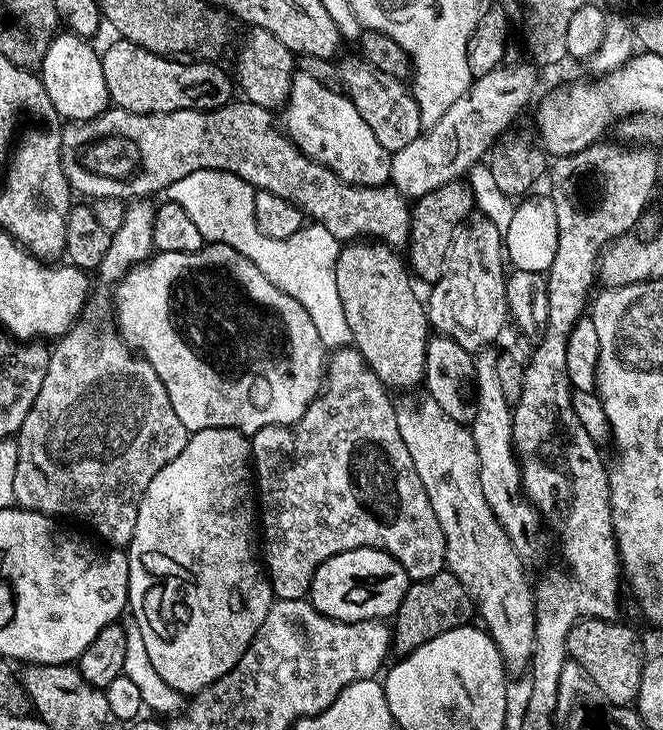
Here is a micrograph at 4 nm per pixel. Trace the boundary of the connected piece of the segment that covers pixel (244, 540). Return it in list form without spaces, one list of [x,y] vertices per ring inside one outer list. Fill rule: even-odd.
[[[235,428],[191,433],[182,454],[154,474],[138,506],[138,522],[134,522],[134,534],[126,549],[128,608],[142,632],[151,665],[176,692],[195,694],[223,678],[252,645],[258,626],[262,626],[274,602],[272,585],[258,563],[257,553],[252,553],[252,531],[257,531],[257,520],[250,440]]]

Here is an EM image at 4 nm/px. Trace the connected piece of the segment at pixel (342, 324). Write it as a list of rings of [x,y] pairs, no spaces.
[[[214,170],[186,174],[186,178],[178,178],[178,182],[174,182],[166,189],[167,199],[173,204],[182,206],[182,210],[186,210],[186,214],[190,214],[194,226],[198,226],[198,231],[204,235],[205,241],[213,244],[225,244],[238,250],[246,258],[250,258],[250,262],[254,262],[254,266],[258,266],[258,270],[262,270],[262,274],[266,274],[266,278],[270,278],[270,282],[274,282],[274,286],[278,286],[278,290],[290,294],[290,298],[294,298],[294,302],[298,302],[302,306],[302,310],[306,310],[306,314],[310,314],[310,318],[314,322],[314,330],[318,330],[318,338],[323,342],[325,349],[335,350],[349,347],[352,344],[352,335],[350,326],[346,322],[346,310],[342,310],[342,298],[338,298],[338,282],[336,281],[336,263],[340,257],[341,241],[336,240],[334,234],[330,234],[330,230],[326,230],[326,226],[315,222],[299,228],[285,240],[266,238],[266,234],[262,234],[262,230],[258,230],[258,222],[254,218],[256,194],[257,189],[251,188],[234,174],[215,172]]]

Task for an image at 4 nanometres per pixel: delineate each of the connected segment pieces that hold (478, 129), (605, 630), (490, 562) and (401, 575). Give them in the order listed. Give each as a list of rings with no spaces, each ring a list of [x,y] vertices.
[[[531,63],[516,64],[513,68],[501,66],[490,70],[490,74],[482,74],[473,79],[471,86],[450,110],[442,116],[439,124],[431,129],[429,134],[421,134],[410,142],[410,146],[402,146],[402,150],[391,153],[392,157],[392,179],[391,187],[397,188],[401,194],[409,198],[419,198],[430,194],[430,190],[439,190],[450,182],[467,177],[468,171],[475,163],[483,161],[491,153],[492,147],[498,143],[501,136],[509,131],[517,123],[520,111],[532,100],[536,92],[537,69]]]
[[[592,617],[580,620],[567,635],[567,650],[571,661],[579,665],[593,680],[606,701],[616,707],[627,707],[635,703],[641,688],[646,655],[644,656],[644,646],[639,634],[620,623]]]
[[[431,398],[423,399],[408,400],[404,405],[401,403],[396,409],[396,417],[402,442],[406,442],[406,450],[410,450],[414,470],[418,478],[422,478],[422,486],[426,486],[426,498],[430,498],[430,506],[442,526],[447,571],[452,572],[471,594],[479,619],[480,616],[484,619],[483,627],[500,651],[505,673],[509,677],[519,672],[527,673],[532,663],[532,652],[536,649],[536,598],[533,585],[528,585],[528,576],[524,573],[525,557],[512,544],[506,530],[502,530],[498,518],[494,518],[494,510],[490,510],[490,502],[486,502],[486,494],[482,494],[478,450],[474,446],[471,427],[450,418],[450,414],[446,414],[438,402]]]
[[[355,548],[326,558],[314,570],[306,599],[318,614],[331,620],[347,624],[363,620],[384,622],[395,617],[409,583],[406,570],[390,553],[381,548]]]

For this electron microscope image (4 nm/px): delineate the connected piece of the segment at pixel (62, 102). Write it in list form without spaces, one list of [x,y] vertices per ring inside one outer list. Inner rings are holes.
[[[67,30],[61,31],[50,42],[38,69],[56,115],[64,122],[92,120],[110,107],[106,78],[102,75],[101,53],[95,52],[88,44],[91,43],[85,37],[75,36]]]

